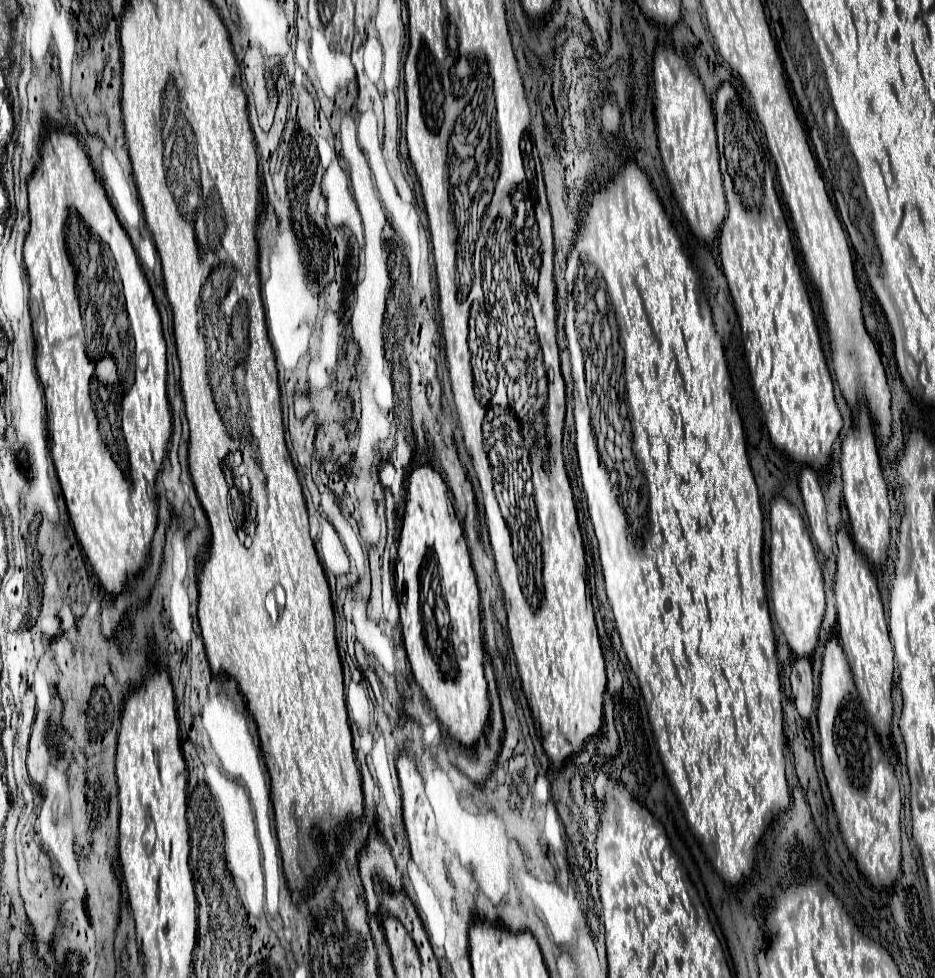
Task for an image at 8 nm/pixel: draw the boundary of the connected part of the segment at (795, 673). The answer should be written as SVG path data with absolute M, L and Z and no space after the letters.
M798 657L794 661L790 683L800 717L810 719L814 713L814 681L812 681L812 665L806 657Z

